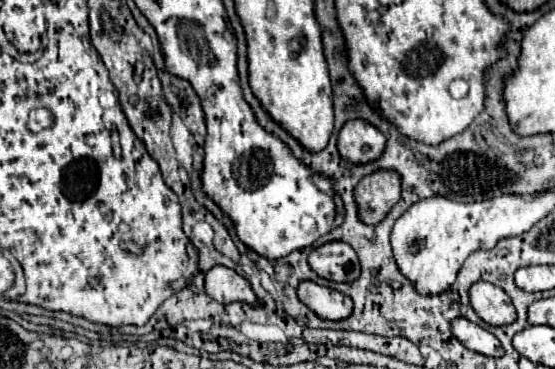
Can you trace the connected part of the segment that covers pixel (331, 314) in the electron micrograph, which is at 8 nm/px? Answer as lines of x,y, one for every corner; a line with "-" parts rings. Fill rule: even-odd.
301,281
297,287
297,295
311,311
315,311
323,319
347,319
353,311
353,301
349,301
347,295
313,281

